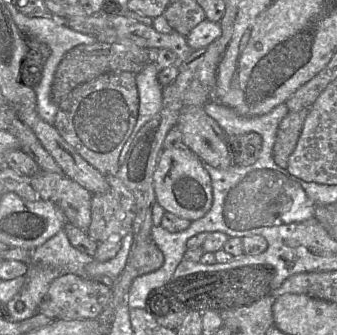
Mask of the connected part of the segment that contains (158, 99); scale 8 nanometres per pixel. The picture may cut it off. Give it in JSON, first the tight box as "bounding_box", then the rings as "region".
{"bounding_box":[119,62,163,166],"region":[[[148,62],[145,64],[144,76],[143,72],[140,72],[141,84],[138,84],[139,87],[137,87],[139,93],[138,119],[132,134],[121,151],[121,157],[119,157],[119,166],[124,163],[126,155],[130,150],[137,133],[144,126],[144,124],[155,117],[162,108],[163,87],[160,85],[157,79],[159,71],[160,69],[155,62]]]}

